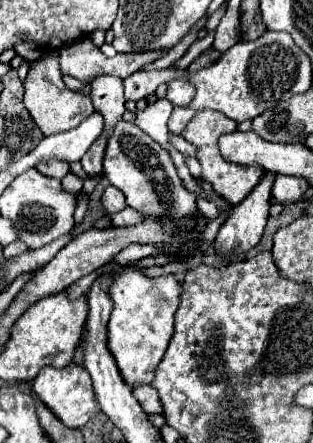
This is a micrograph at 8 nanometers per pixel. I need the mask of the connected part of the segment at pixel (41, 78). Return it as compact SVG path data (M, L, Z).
M53 50L53 54L49 54L43 60L31 62L27 78L23 80L23 88L25 88L25 100L23 102L25 102L31 118L35 120L39 130L43 132L43 136L51 136L51 134L57 134L57 132L71 130L95 112L89 96L79 96L77 92L69 90L65 86L65 82L61 80L59 52L57 50Z

